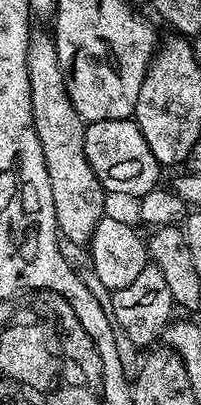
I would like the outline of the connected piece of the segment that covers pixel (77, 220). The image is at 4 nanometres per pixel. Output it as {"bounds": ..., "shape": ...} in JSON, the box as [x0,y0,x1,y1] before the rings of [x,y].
{"bounds":[27,29,108,248],"shape":[[[38,29],[31,30],[30,42],[27,49],[27,65],[28,65],[28,85],[30,86],[30,96],[32,97],[32,117],[34,118],[34,128],[36,129],[36,137],[40,137],[40,145],[44,149],[44,165],[48,169],[48,181],[52,185],[52,205],[56,209],[56,221],[58,222],[58,233],[63,240],[66,239],[70,243],[75,243],[76,246],[85,248],[89,244],[90,238],[93,237],[93,231],[97,227],[97,223],[107,214],[106,199],[108,200],[107,192],[102,190],[100,181],[94,173],[92,173],[92,167],[88,165],[88,157],[84,157],[84,133],[86,132],[86,123],[76,113],[76,109],[72,105],[72,101],[68,97],[68,89],[66,88],[66,82],[64,81],[64,73],[60,69],[60,61],[58,60],[58,54],[54,48],[53,38],[49,34],[46,35]]]}

